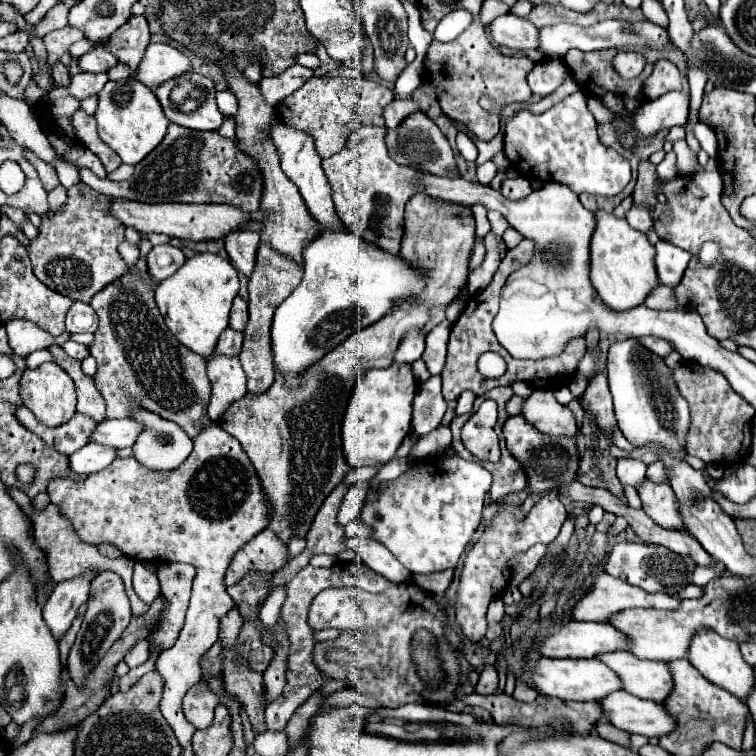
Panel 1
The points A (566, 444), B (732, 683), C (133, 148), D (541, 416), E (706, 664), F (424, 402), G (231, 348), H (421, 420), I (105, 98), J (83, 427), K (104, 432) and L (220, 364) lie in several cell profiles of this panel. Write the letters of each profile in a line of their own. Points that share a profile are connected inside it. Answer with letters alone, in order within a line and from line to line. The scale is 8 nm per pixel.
A
B E
C I
D
F H
G
J
K
L

